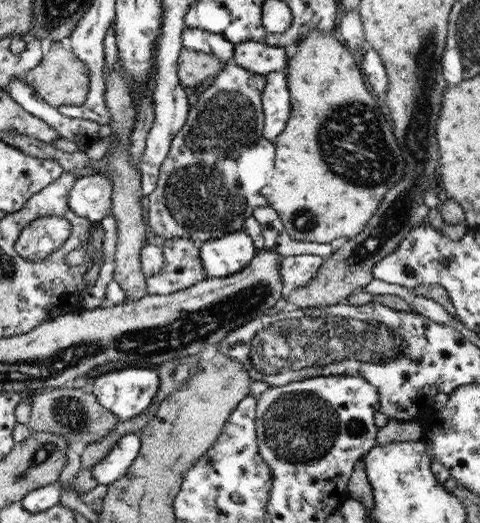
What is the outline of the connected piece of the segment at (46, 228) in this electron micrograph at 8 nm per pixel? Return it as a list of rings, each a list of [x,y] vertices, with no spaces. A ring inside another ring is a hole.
[[[39,218],[22,231],[17,251],[29,260],[40,261],[66,243],[72,231],[73,226],[65,218]]]

